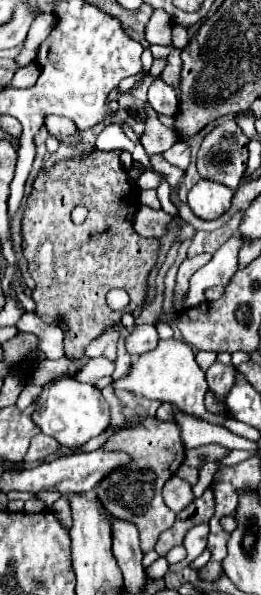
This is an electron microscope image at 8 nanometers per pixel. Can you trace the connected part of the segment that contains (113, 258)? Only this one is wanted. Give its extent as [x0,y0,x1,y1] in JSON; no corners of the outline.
[23,149,159,358]

